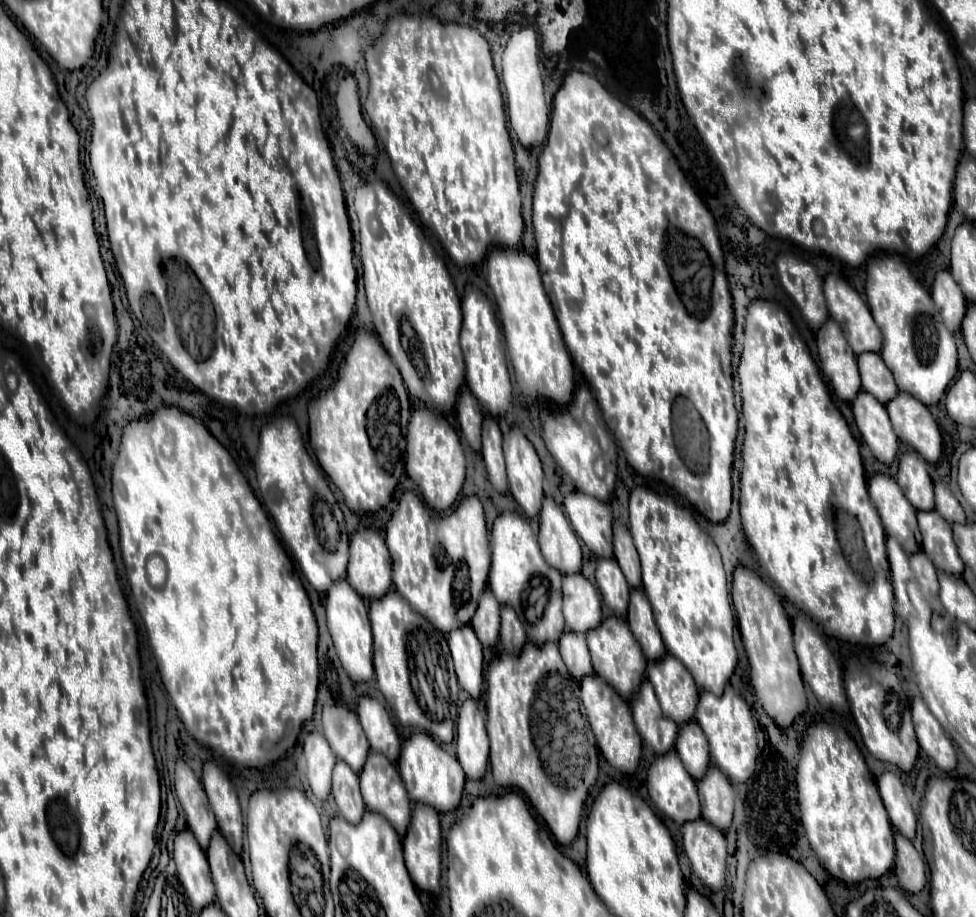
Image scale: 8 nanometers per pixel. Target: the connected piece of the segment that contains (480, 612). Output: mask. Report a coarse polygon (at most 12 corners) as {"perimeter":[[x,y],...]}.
{"perimeter":[[485,589],[471,627],[483,647],[499,641],[501,605]]}

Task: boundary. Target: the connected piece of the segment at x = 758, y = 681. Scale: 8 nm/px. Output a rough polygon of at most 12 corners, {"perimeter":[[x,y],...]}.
{"perimeter":[[733,571],[751,687],[787,731],[807,711],[791,623],[775,591]]}

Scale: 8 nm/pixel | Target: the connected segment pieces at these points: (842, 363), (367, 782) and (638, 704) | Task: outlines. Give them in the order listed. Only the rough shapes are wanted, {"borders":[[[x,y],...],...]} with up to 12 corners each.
{"borders":[[[841,327],[817,333],[821,369],[841,401],[861,389],[857,359]],[[369,753],[359,775],[365,809],[403,837],[411,803],[397,767]],[[649,681],[631,701],[635,727],[655,755],[673,749],[679,727],[663,717]]]}

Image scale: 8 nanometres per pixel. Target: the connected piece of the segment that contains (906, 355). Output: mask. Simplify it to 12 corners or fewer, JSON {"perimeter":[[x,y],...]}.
{"perimeter":[[903,257],[867,265],[881,357],[899,391],[935,405],[955,335]]}

